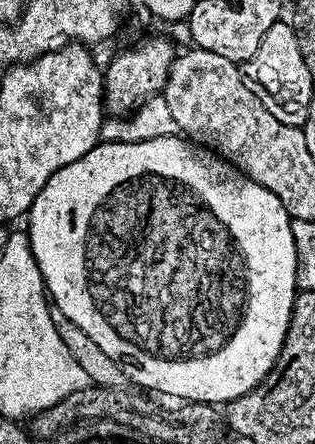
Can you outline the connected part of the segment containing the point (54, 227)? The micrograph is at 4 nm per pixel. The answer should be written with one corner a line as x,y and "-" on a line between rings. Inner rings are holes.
178,135
149,138
149,142
96,144
89,154
77,158
77,162
69,162
69,166
57,170
57,174
45,182
26,217
25,231
43,275
45,291
54,307
65,314
69,322
81,326
81,330
85,330
85,334
89,334
89,338
93,338
93,342
97,342
97,346
101,346
109,358
128,369
135,368
133,380
140,384
136,384
140,389
152,388
155,392
164,392
179,400
196,400
202,406
223,406
228,400
235,400
253,390
267,377
285,342
297,295
297,250
293,242
292,219
277,194
253,182
211,149
196,146

